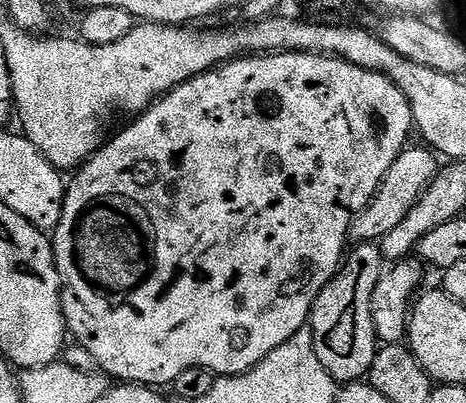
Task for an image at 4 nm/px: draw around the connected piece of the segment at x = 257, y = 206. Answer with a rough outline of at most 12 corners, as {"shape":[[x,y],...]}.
{"shape":[[240,57],[69,182],[118,383],[307,328],[407,148],[390,77]]}

